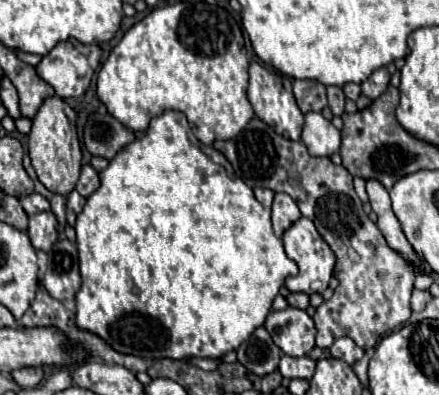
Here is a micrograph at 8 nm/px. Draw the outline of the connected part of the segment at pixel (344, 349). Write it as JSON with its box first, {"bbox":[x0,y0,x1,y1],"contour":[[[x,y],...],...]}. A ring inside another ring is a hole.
{"bbox":[329,338,363,364],"contour":[[[337,338],[329,348],[329,354],[347,364],[355,364],[363,356],[363,350],[351,338]]]}

